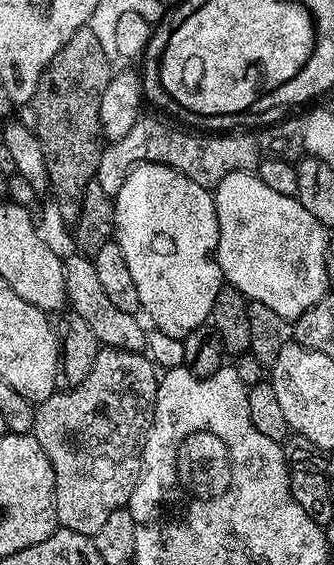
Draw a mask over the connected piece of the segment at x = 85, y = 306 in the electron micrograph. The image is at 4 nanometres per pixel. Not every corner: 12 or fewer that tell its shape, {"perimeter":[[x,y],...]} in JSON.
{"perimeter":[[66,255],[69,310],[102,347],[147,350],[138,315],[120,313],[93,258]]}

